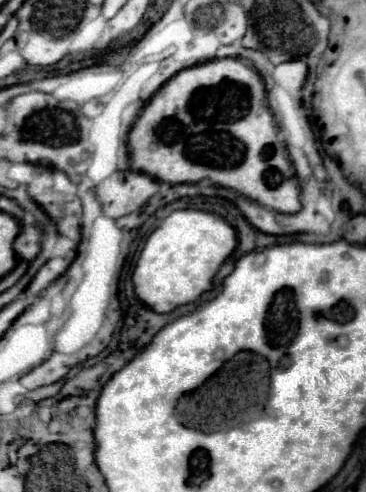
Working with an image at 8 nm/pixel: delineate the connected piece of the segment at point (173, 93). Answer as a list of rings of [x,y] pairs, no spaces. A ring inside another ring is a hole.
[[[238,57],[214,59],[214,61],[208,61],[208,63],[204,63],[204,65],[194,65],[194,67],[188,67],[188,69],[178,71],[172,79],[168,79],[168,81],[158,89],[158,93],[156,93],[156,95],[148,101],[148,105],[142,109],[140,117],[136,119],[134,127],[130,129],[128,145],[130,145],[132,169],[134,169],[134,171],[142,171],[142,173],[146,173],[146,175],[150,175],[150,177],[154,177],[154,179],[168,181],[168,183],[200,183],[202,179],[210,179],[214,185],[234,189],[234,191],[250,197],[252,201],[268,207],[268,209],[274,209],[274,211],[280,211],[280,213],[296,213],[296,211],[300,211],[300,189],[298,189],[298,181],[296,181],[296,171],[294,171],[294,165],[292,165],[290,159],[288,159],[288,153],[286,153],[284,143],[278,139],[278,125],[276,125],[276,121],[274,121],[272,111],[268,109],[264,81],[262,81],[262,77],[258,75],[258,71],[256,71],[254,67],[246,65],[246,63],[244,63],[242,59],[238,59]]]

